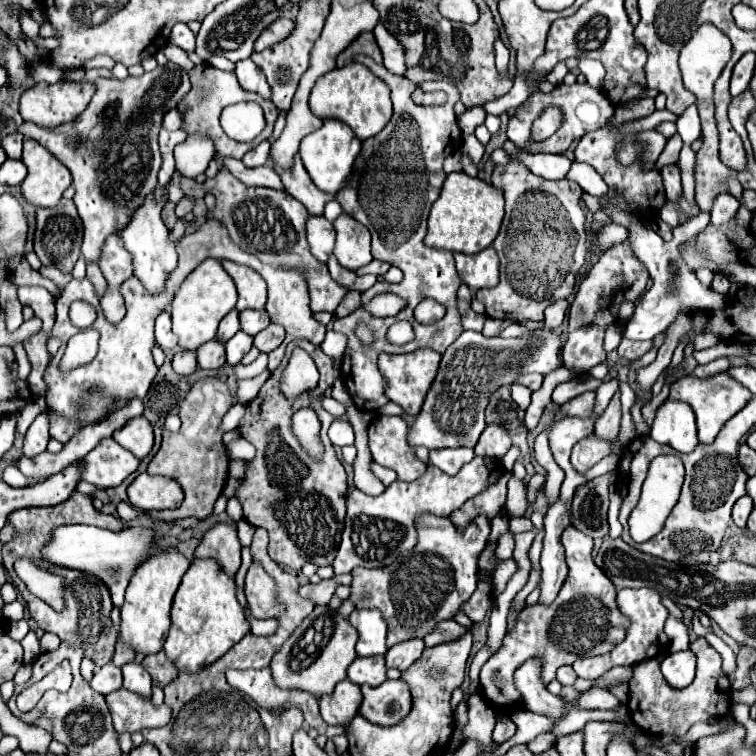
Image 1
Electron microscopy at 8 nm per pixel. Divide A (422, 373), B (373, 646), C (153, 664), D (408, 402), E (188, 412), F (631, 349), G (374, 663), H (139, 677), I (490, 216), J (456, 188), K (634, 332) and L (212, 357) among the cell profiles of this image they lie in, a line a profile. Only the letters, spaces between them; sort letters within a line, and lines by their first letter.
A D
B
C
E
F
G
H
I J
K
L

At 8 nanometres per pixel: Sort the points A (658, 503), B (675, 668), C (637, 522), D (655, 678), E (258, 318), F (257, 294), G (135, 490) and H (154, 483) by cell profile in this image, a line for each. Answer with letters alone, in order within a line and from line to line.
A C
B
D
E
F
G H

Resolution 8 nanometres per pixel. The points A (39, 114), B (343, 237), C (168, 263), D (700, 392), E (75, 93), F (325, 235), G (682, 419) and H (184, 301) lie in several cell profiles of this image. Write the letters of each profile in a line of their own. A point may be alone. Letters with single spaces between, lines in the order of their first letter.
A E
B
C
D
F
G
H

